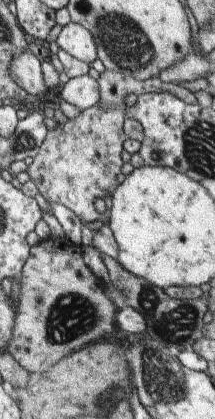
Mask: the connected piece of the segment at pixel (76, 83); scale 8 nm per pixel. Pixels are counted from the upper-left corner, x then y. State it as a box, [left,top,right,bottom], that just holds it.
[61,74,100,109]

